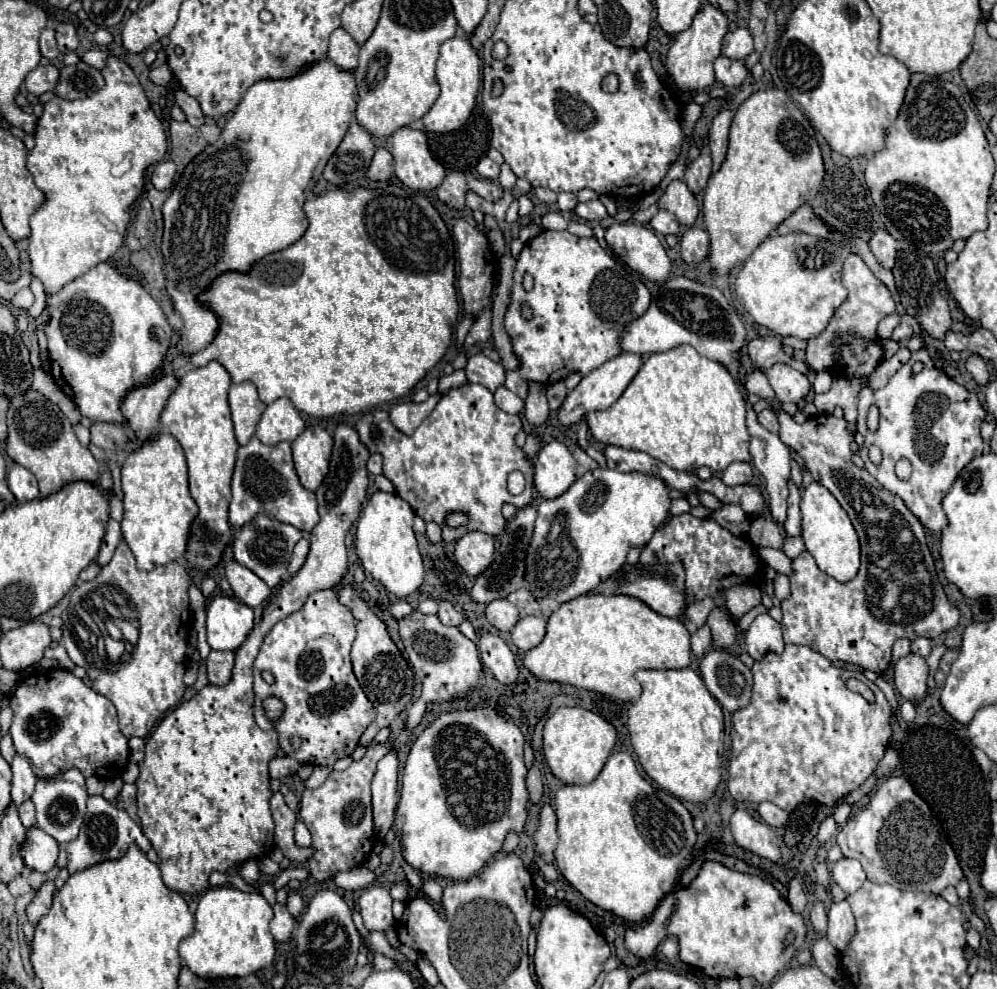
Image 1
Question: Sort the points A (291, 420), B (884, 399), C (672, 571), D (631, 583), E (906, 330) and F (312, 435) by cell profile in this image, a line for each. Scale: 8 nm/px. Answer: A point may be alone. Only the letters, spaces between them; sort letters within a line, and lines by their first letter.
A
B
C D
E
F

